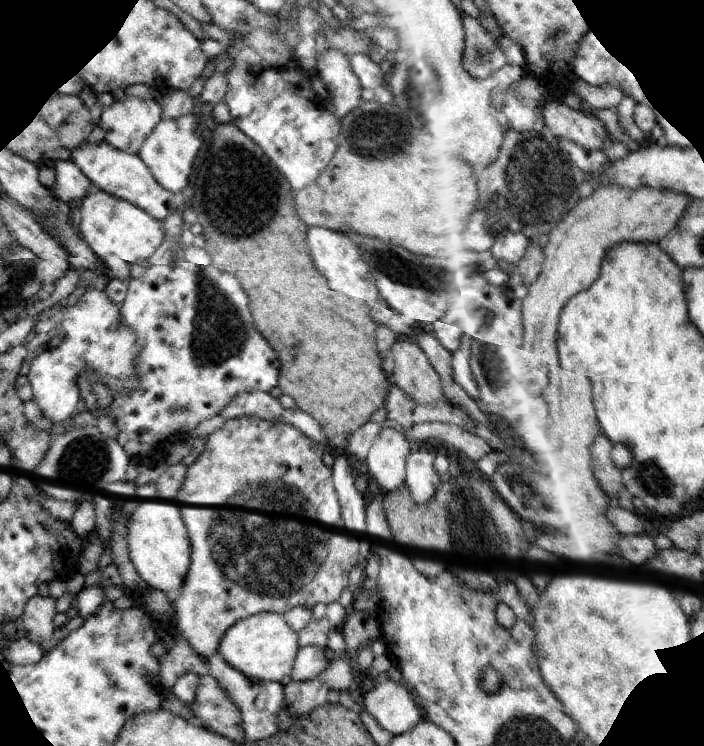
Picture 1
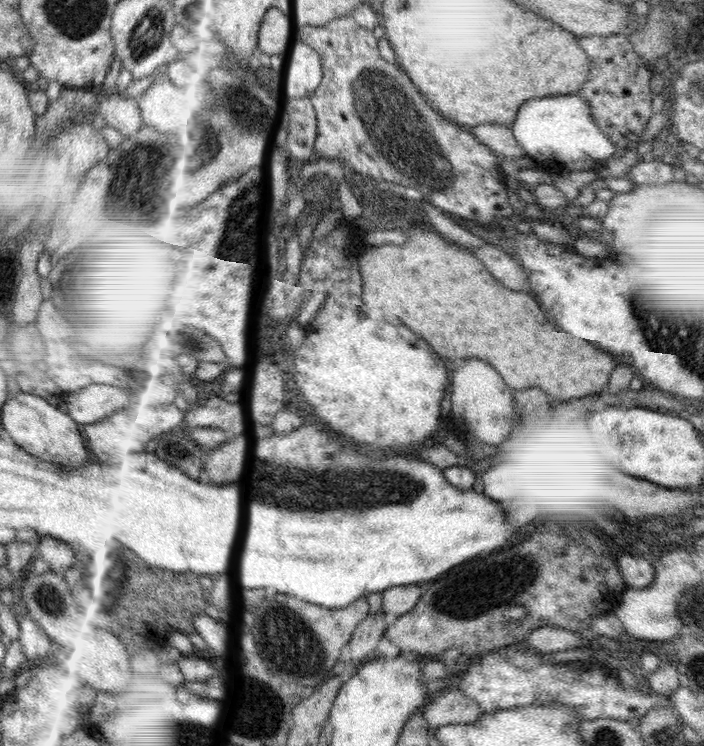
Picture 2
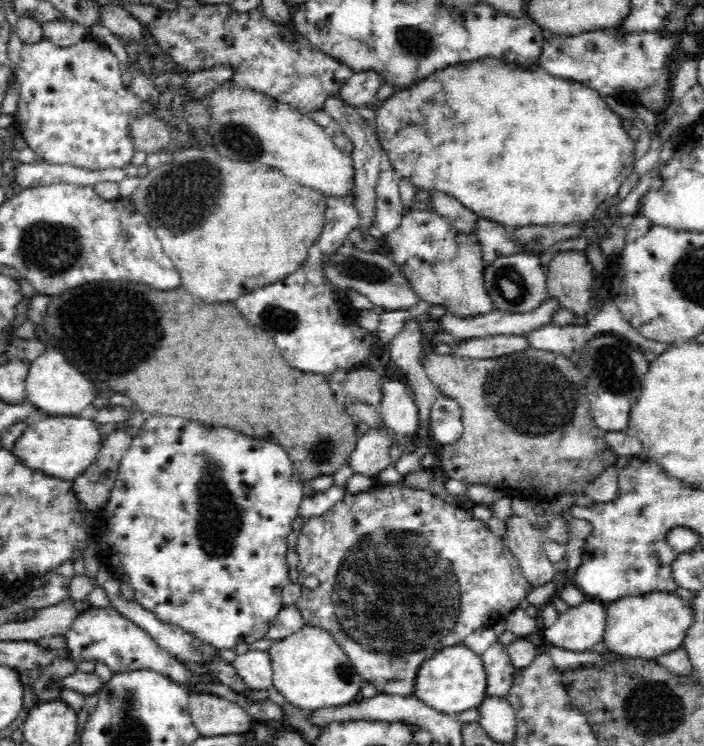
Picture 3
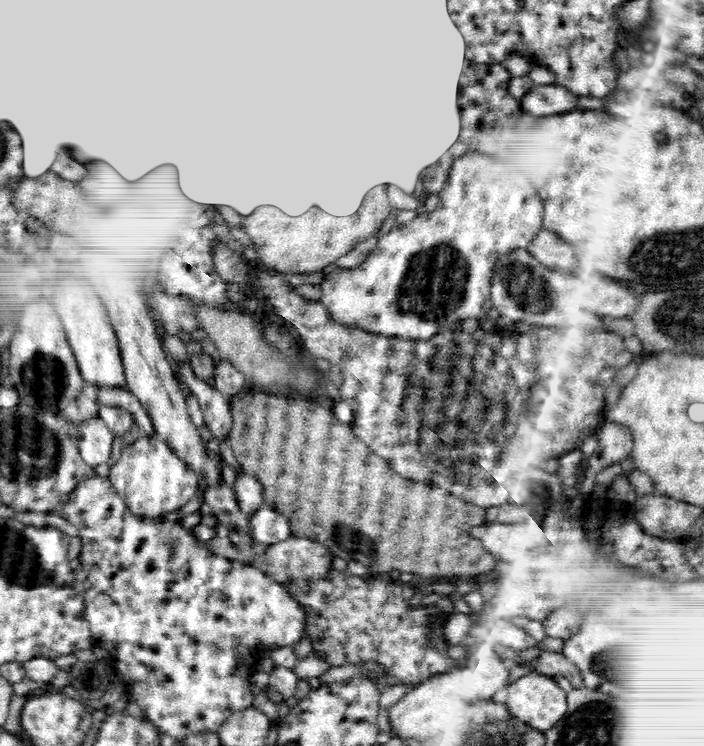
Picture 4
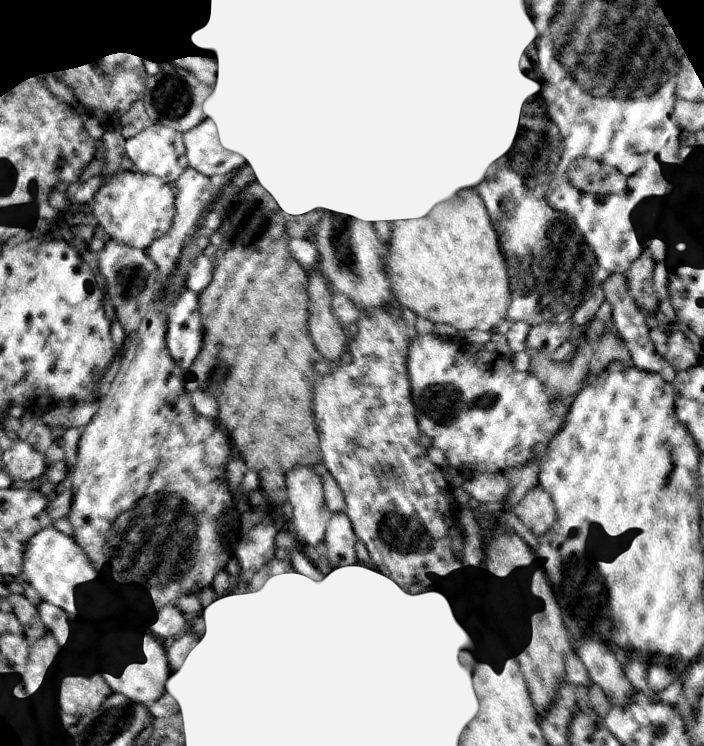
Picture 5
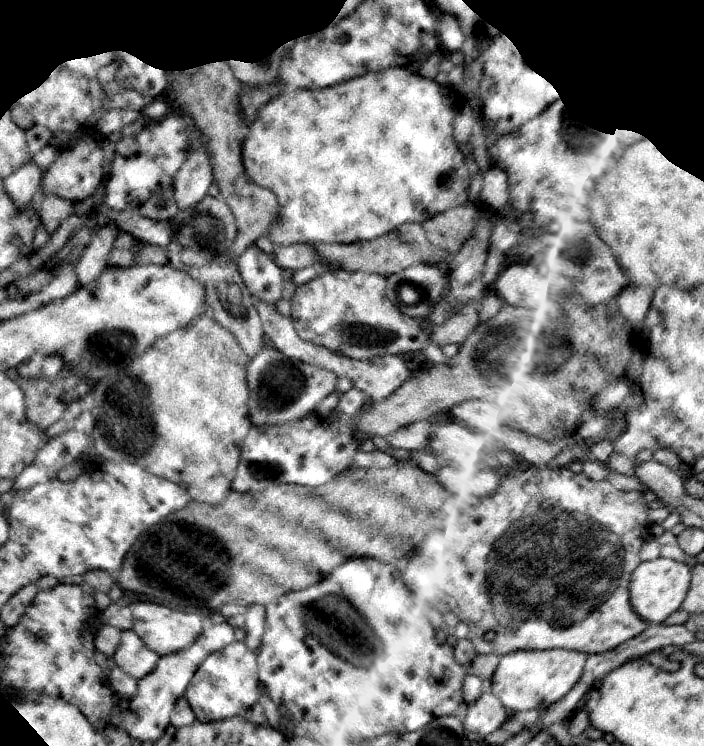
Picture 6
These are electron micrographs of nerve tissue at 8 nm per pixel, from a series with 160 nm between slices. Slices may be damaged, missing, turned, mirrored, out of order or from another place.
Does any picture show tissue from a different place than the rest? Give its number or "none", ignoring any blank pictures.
2

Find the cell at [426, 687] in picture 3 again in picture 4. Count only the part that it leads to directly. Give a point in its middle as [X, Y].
[536, 700]

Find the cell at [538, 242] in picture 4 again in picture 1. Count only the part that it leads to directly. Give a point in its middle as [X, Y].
[606, 472]

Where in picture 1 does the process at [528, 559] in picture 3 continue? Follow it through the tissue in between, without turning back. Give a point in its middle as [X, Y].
[339, 675]

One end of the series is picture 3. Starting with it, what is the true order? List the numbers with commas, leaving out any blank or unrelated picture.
3, 6, 1, 5, 4

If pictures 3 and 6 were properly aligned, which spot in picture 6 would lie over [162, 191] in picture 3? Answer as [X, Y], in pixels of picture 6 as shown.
[110, 435]

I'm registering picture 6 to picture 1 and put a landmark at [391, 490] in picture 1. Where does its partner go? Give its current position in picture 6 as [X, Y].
[507, 425]

